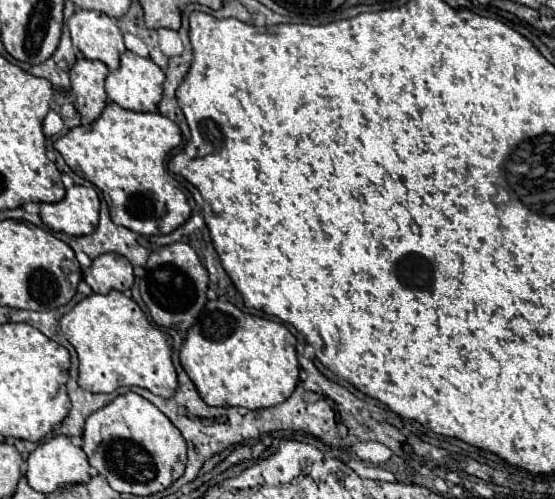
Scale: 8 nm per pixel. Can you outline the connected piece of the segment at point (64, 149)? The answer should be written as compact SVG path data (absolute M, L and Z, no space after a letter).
M108 102L98 120L70 128L54 142L54 148L78 176L102 190L112 222L144 236L156 236L176 230L192 212L186 188L164 168L168 154L180 142L178 124L160 112L132 112Z

